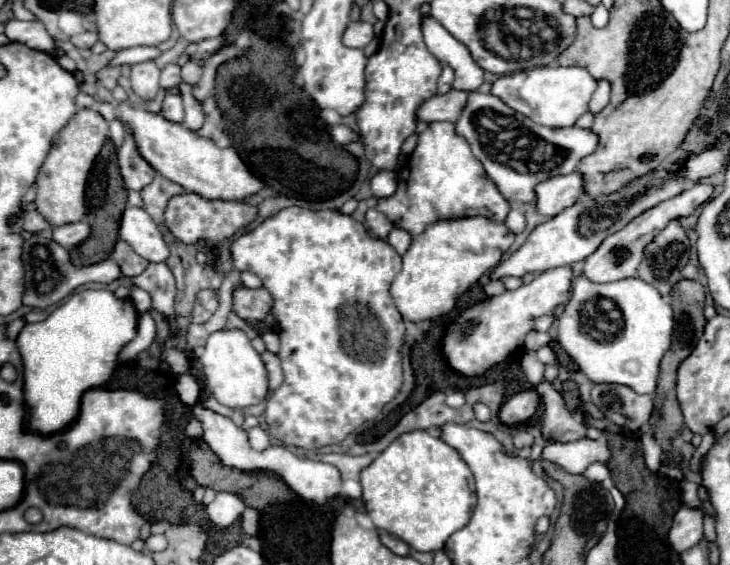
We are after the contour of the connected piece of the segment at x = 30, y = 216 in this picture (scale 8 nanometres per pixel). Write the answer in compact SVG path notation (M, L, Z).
M26 212L24 216L24 230L28 232L40 232L40 230L46 230L46 228L52 228L52 224L38 212Z

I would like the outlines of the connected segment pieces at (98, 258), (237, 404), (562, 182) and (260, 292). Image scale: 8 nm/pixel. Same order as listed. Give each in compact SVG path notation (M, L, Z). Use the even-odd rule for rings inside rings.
M106 140L104 148L100 150L96 164L92 168L90 180L88 180L88 190L86 190L86 204L88 204L88 216L86 222L92 224L92 234L76 248L72 248L72 262L76 266L88 266L96 264L108 258L108 252L112 252L116 240L118 240L118 226L122 212L126 208L126 188L122 184L122 176L118 172L118 158L116 158L116 148L112 140Z
M242 330L214 332L200 350L200 364L208 378L208 388L218 402L230 408L248 408L260 404L268 394L268 370L262 356L252 348L250 338Z
M576 170L566 176L554 176L554 180L546 180L538 184L538 212L544 216L556 216L562 210L570 208L580 196L586 194L584 190L584 176Z
M236 286L232 292L232 310L238 314L238 318L250 324L264 322L264 318L272 310L272 304L274 304L274 298L264 288L250 290L246 286Z

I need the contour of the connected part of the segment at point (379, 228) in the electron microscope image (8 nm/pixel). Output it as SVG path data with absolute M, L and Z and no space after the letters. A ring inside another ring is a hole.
M370 208L366 212L366 224L372 230L372 234L376 234L378 238L386 238L388 232L392 230L392 222L388 220L388 216L376 208Z

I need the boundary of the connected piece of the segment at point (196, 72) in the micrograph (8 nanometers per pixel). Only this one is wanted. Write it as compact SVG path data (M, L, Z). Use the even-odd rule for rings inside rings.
M188 62L186 66L182 66L182 80L188 84L198 84L202 76L202 68L196 62Z

